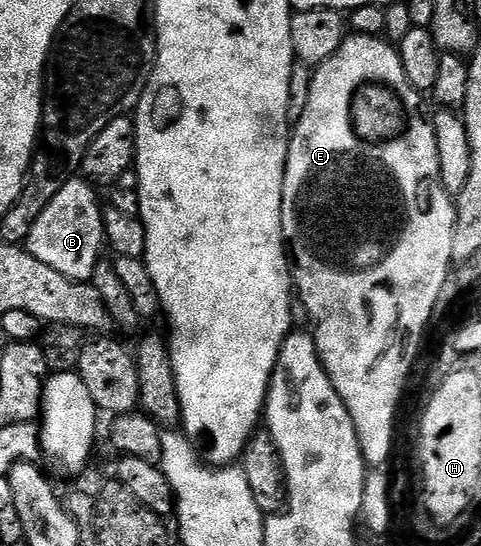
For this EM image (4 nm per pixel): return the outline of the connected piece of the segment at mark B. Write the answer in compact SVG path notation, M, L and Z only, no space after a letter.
M71 176L66 180L48 207L40 211L40 219L32 223L24 248L40 259L40 263L52 267L52 271L60 271L60 275L73 281L90 283L94 280L99 261L104 257L102 245L104 249L106 224L102 221L103 206L98 206L99 190L89 180L78 177Z

